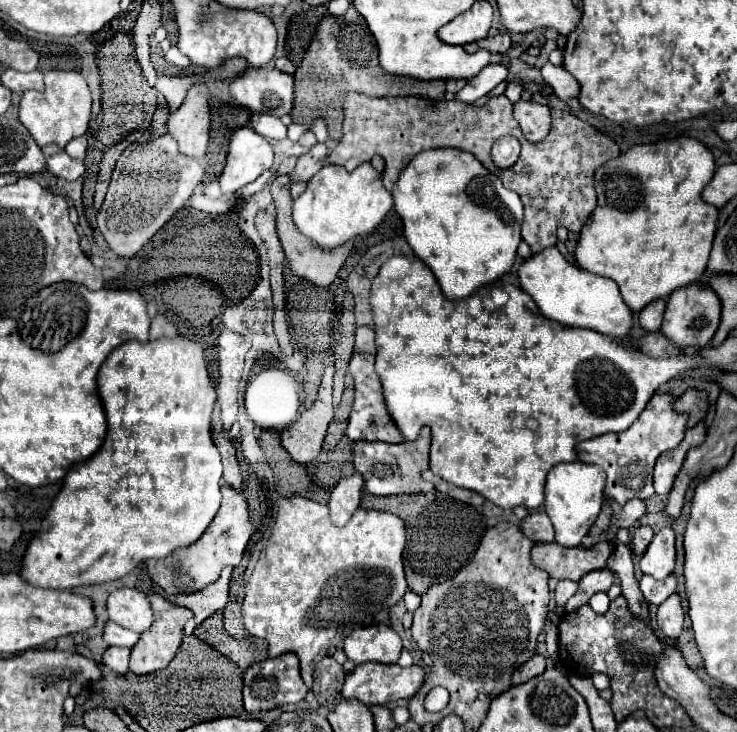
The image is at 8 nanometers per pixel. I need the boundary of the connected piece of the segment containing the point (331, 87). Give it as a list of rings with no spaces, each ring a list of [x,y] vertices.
[[[350,5],[348,13],[342,17],[326,17],[320,21],[316,29],[316,37],[312,39],[302,65],[294,73],[296,79],[296,93],[294,93],[294,111],[292,111],[292,121],[304,125],[306,129],[312,127],[314,119],[322,119],[328,127],[328,135],[336,141],[342,139],[342,99],[350,91],[358,91],[362,95],[370,97],[394,97],[394,95],[420,95],[420,97],[430,97],[430,99],[444,99],[446,93],[446,83],[444,81],[416,81],[410,77],[400,77],[400,75],[390,75],[386,73],[380,63],[378,63],[378,49],[376,49],[376,39],[370,33],[366,21],[362,15],[356,11],[354,5]]]

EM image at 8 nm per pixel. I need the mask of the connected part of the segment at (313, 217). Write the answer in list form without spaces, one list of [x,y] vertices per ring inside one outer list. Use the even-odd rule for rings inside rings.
[[[362,163],[354,171],[346,171],[338,165],[324,165],[308,181],[306,191],[294,201],[292,217],[298,231],[320,249],[336,249],[348,239],[374,231],[390,209],[392,195],[384,189],[382,175],[370,163]]]

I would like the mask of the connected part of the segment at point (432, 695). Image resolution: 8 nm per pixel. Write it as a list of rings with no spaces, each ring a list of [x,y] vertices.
[[[438,686],[428,693],[425,699],[424,707],[426,707],[426,711],[436,713],[436,711],[442,711],[442,709],[448,705],[448,699],[450,699],[448,691],[443,687]]]

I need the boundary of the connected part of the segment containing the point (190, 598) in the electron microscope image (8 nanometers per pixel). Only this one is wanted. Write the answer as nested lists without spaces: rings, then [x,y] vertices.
[[[226,567],[222,569],[222,575],[218,577],[216,583],[208,585],[202,591],[190,593],[190,595],[168,595],[168,599],[176,605],[192,609],[194,617],[186,623],[186,633],[192,633],[196,625],[200,625],[204,619],[214,615],[216,611],[222,611],[228,603],[228,581],[230,581],[232,569]]]

